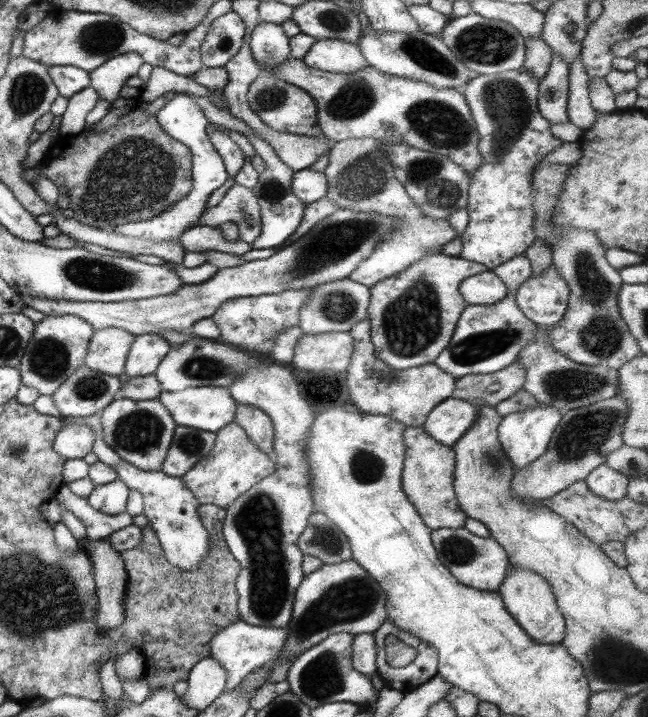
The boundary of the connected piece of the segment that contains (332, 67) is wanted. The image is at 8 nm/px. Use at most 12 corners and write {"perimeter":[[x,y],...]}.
{"perimeter":[[316,39],[302,61],[350,74],[368,65],[356,43]]}

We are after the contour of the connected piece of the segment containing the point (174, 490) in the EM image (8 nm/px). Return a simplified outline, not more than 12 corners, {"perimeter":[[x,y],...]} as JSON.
{"perimeter":[[100,413],[85,419],[91,452],[141,493],[142,514],[165,561],[181,568],[209,553],[197,503],[179,477],[143,471],[103,440]]}

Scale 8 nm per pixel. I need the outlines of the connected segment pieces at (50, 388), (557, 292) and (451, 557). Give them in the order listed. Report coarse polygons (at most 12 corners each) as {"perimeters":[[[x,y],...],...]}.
{"perimeters":[[[44,316],[17,366],[50,395],[83,358],[94,330],[77,316]],[[553,265],[525,280],[515,305],[549,328],[565,315],[568,287]],[[461,528],[430,539],[459,583],[496,592],[511,568],[495,540]]]}

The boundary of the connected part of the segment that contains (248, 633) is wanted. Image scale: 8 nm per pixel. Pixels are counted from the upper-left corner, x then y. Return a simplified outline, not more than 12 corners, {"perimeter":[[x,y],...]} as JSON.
{"perimeter":[[235,621],[211,637],[225,690],[273,663],[287,626]]}

